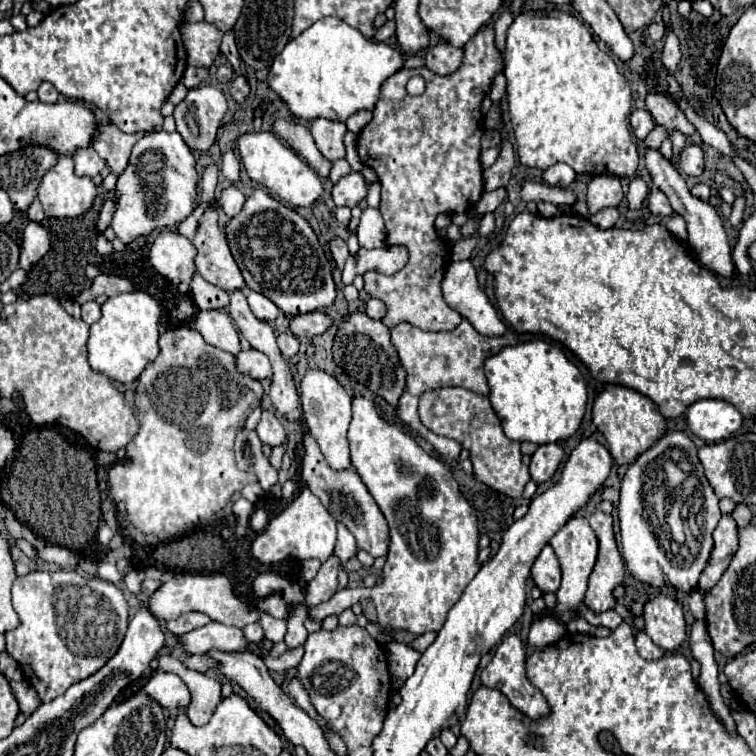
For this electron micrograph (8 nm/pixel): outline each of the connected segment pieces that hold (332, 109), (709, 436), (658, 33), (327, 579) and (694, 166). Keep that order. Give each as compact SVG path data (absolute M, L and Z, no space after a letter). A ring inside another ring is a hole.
M324 17L308 27L300 37L292 39L284 51L274 59L270 69L270 87L278 93L278 97L290 107L290 111L300 119L332 119L332 121L346 121L350 115L366 109L372 111L380 99L380 87L388 77L392 77L398 69L402 69L402 55L398 49L366 39L360 31L344 23L336 17Z
M700 399L688 407L690 431L706 443L732 437L742 425L740 411L722 399Z
M660 21L660 23L652 23L652 25L646 29L646 43L652 45L652 43L660 41L660 39L664 37L664 33L666 33L666 27L664 27L662 21Z
M332 555L326 563L322 563L318 575L306 587L306 603L316 607L332 599L338 591L338 557Z
M690 145L690 147L686 147L686 149L682 151L682 155L680 155L680 163L678 163L678 167L680 167L686 175L694 175L694 177L702 175L702 171L704 171L702 149L700 149L698 145Z

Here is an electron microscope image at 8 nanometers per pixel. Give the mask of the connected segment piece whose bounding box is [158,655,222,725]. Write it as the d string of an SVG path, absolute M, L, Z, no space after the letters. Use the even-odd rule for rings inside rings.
M174 655L160 657L158 665L162 671L176 673L188 685L192 695L192 701L188 705L188 719L194 725L206 725L212 719L218 703L222 701L222 693L220 693L222 681L184 667Z

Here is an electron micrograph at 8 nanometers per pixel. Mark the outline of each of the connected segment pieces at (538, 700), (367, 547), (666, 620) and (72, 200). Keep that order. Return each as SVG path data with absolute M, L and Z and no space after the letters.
M506 635L502 639L502 643L496 647L494 651L494 657L492 661L488 663L488 667L482 671L482 683L490 689L498 689L500 693L504 693L508 697L508 701L518 709L522 711L524 715L532 717L532 719L538 719L542 715L548 715L550 709L548 709L548 703L546 699L542 697L542 693L532 687L532 683L526 679L526 645L524 641L520 639L520 635Z
M304 433L304 449L306 453L302 459L302 483L320 499L320 503L326 509L330 509L330 513L336 517L338 523L344 523L348 527L348 531L356 537L360 549L364 549L372 557L386 557L390 543L388 525L380 507L368 493L358 473L354 469L344 469L344 471L330 469L330 465L326 463L324 455L318 449L316 439L310 433Z
M652 595L644 605L644 631L664 651L674 651L686 639L682 607L674 597Z
M60 155L38 187L38 199L48 217L78 217L92 207L96 185L90 177L74 173L74 159Z

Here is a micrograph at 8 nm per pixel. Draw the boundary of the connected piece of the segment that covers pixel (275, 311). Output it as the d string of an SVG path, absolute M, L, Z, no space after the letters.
M250 291L246 295L246 299L248 299L248 305L250 305L252 313L262 321L274 321L280 315L280 309L268 297L264 297L262 293Z

